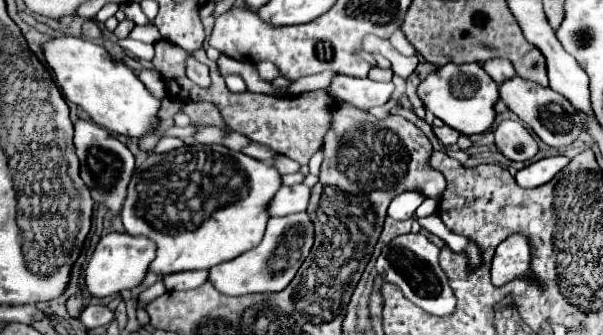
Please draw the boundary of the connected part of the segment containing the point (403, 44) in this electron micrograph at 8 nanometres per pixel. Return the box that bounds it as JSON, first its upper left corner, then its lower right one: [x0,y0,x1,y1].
[390,29,416,55]

